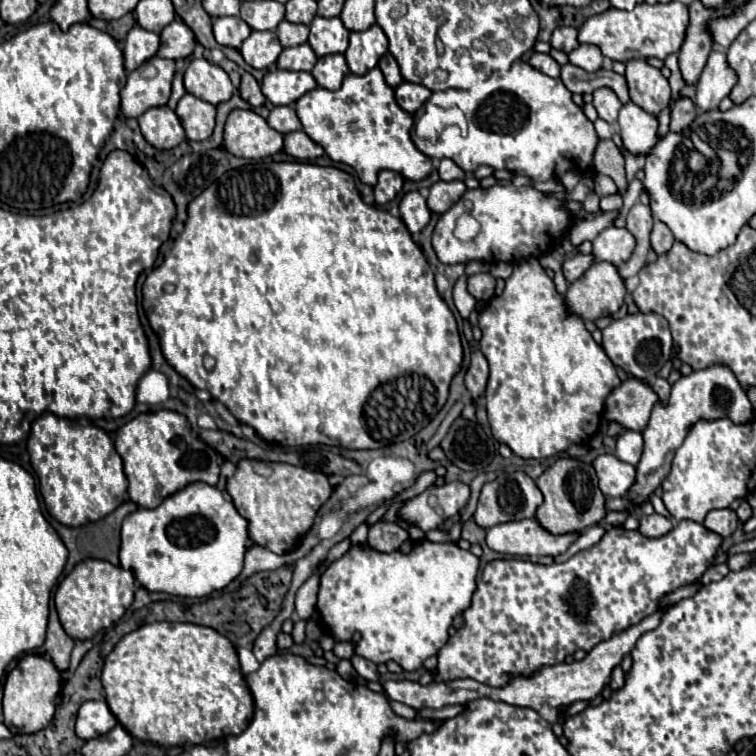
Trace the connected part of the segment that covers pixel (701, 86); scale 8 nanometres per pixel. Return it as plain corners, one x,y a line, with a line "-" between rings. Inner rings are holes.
714,49
696,83
696,105
702,111
718,109
720,101
728,97
734,85
736,85
736,73
728,67
726,53

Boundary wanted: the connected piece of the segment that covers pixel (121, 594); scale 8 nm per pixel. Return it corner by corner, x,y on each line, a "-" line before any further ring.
86,559
84,563
80,563
72,573
64,577
54,595
56,611
64,631
72,639
82,641
94,637
100,629
108,629
114,621
118,621
124,615
126,607
132,603
132,599
134,599
134,577
120,567
114,567
98,559

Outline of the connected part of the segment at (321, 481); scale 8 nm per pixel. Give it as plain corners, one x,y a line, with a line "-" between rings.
242,459
236,473
226,485
234,507
248,521
248,535
254,543
284,555
292,551
298,541
314,525
318,509
330,497
332,487
324,473
308,471
288,463
262,463
254,459

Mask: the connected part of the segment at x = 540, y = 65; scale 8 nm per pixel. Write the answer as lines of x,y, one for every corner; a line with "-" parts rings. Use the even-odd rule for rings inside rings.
532,53
530,61
528,61
534,69
542,71
548,77
558,77
560,75
560,65
548,55
548,53

